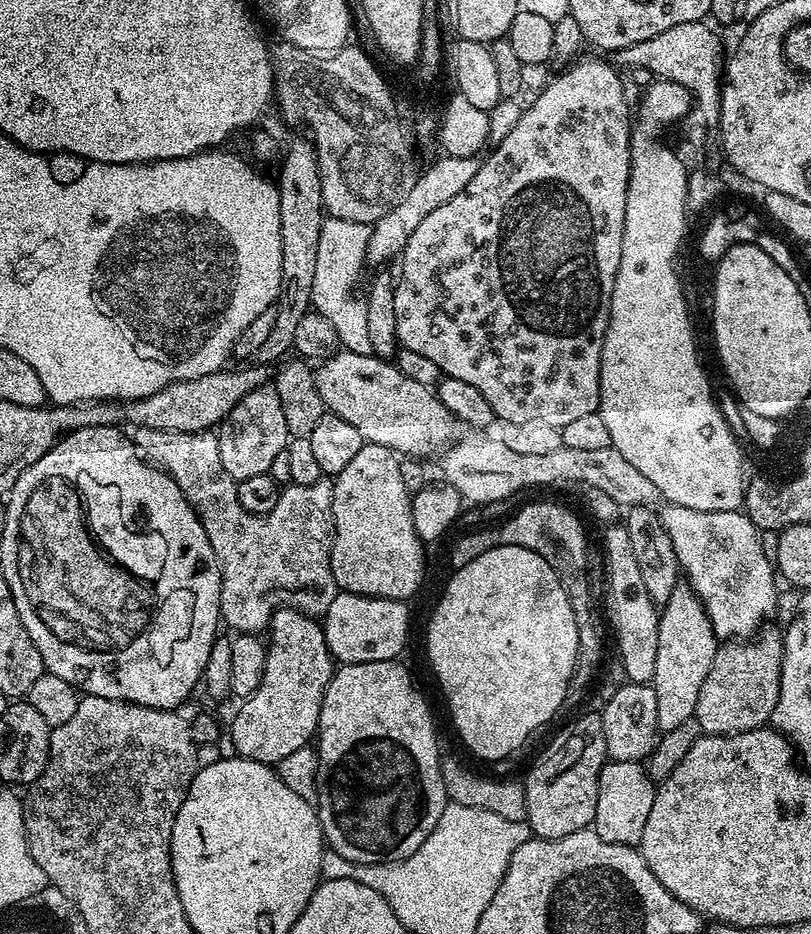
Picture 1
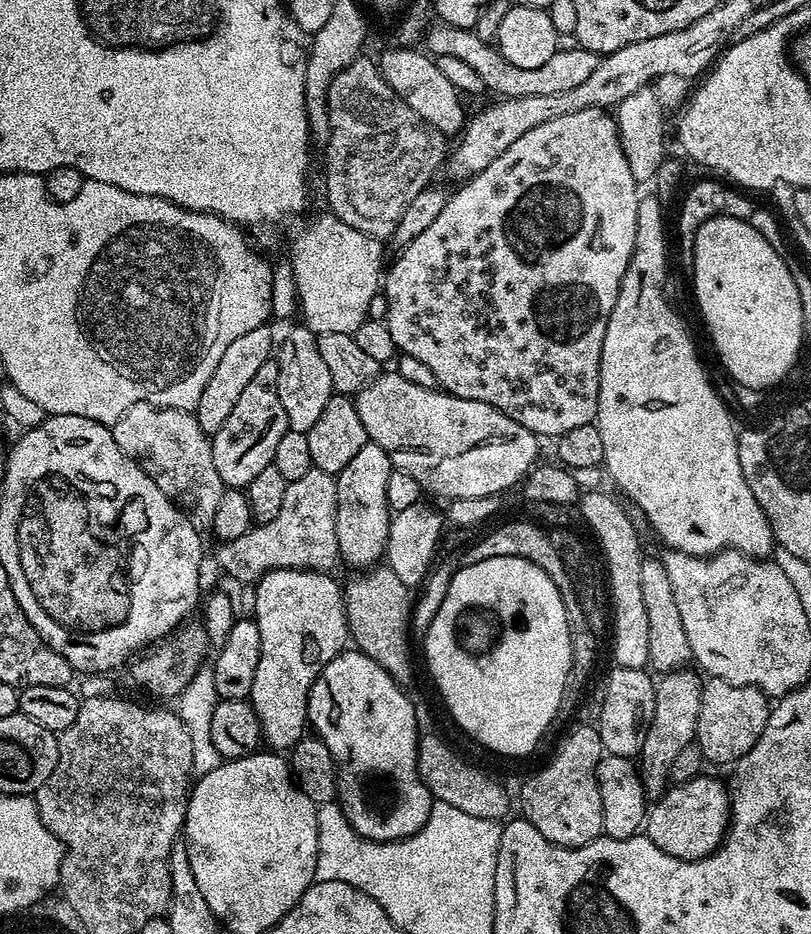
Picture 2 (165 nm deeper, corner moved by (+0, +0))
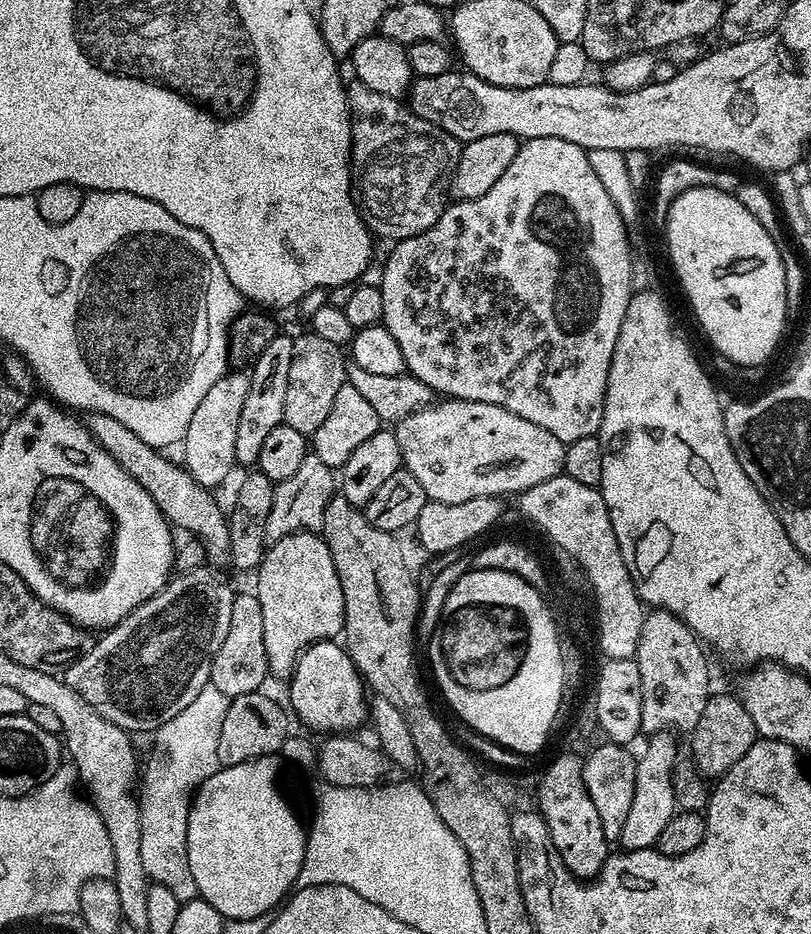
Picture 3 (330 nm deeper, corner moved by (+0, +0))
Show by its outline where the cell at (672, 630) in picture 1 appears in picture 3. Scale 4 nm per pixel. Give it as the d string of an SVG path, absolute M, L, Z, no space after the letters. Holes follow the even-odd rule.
M657 732L649 739L652 741L645 746L644 753L639 753L634 774L634 802L630 802L630 810L618 841L623 851L653 847L662 830L666 830L666 822L670 822L670 818L678 811L672 785L672 771L678 759L675 738L672 732Z

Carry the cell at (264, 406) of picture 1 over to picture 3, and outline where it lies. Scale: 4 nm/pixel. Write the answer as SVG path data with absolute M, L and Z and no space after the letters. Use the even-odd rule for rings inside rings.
M278 334L262 350L262 354L257 356L250 368L250 390L246 393L246 403L242 405L242 415L238 422L238 435L234 442L234 454L237 465L255 465L258 454L262 451L262 446L266 437L270 435L270 430L274 426L284 423L284 411L286 410L286 382L290 382L290 358L294 358L293 337Z

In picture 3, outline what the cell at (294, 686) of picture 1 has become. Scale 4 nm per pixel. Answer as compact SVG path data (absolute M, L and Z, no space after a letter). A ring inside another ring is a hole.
M312 530L295 532L275 541L265 551L264 560L255 569L254 591L262 602L262 635L266 641L268 671L273 677L287 681L296 668L296 660L312 644L320 640L336 640L344 631L344 599L342 582L338 582L338 570L334 570L334 558L326 546L323 535Z

